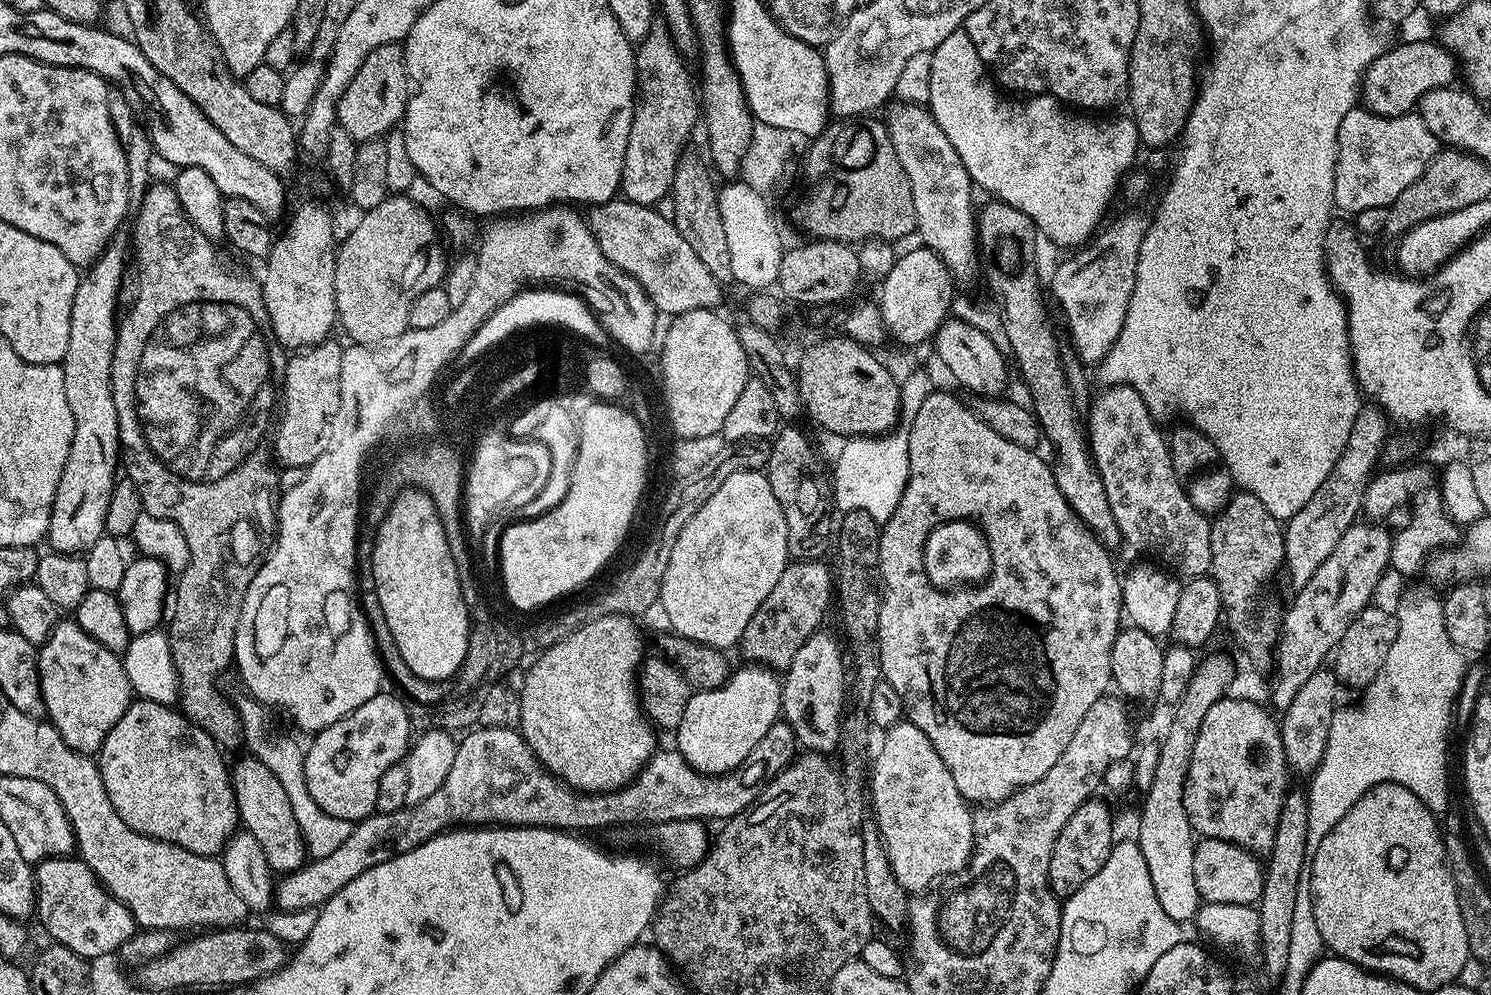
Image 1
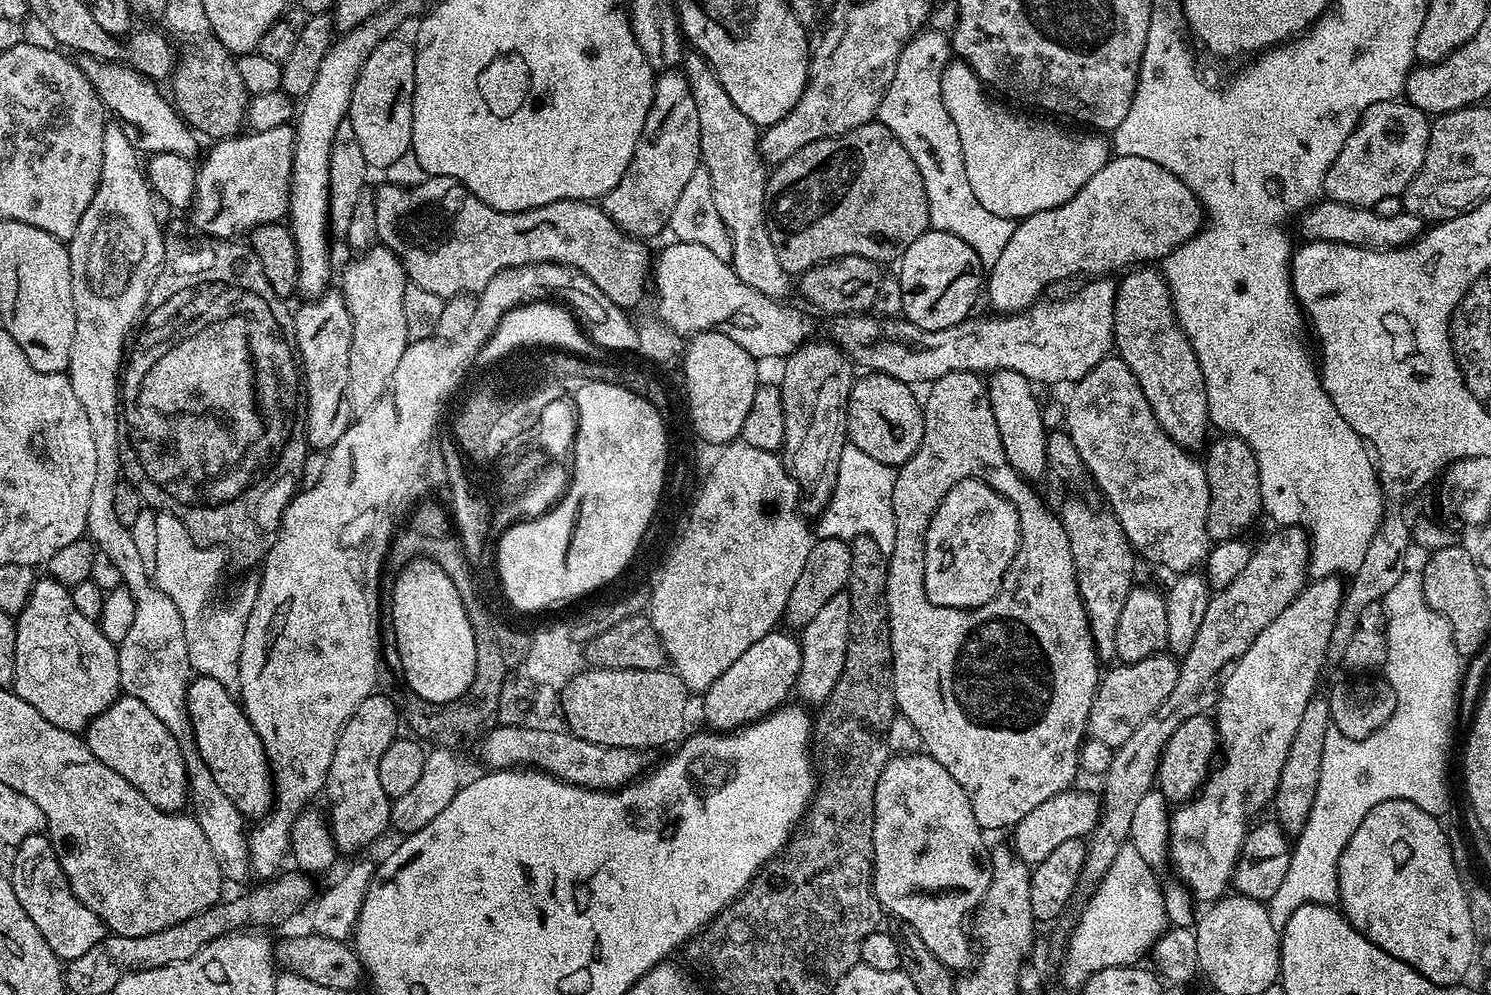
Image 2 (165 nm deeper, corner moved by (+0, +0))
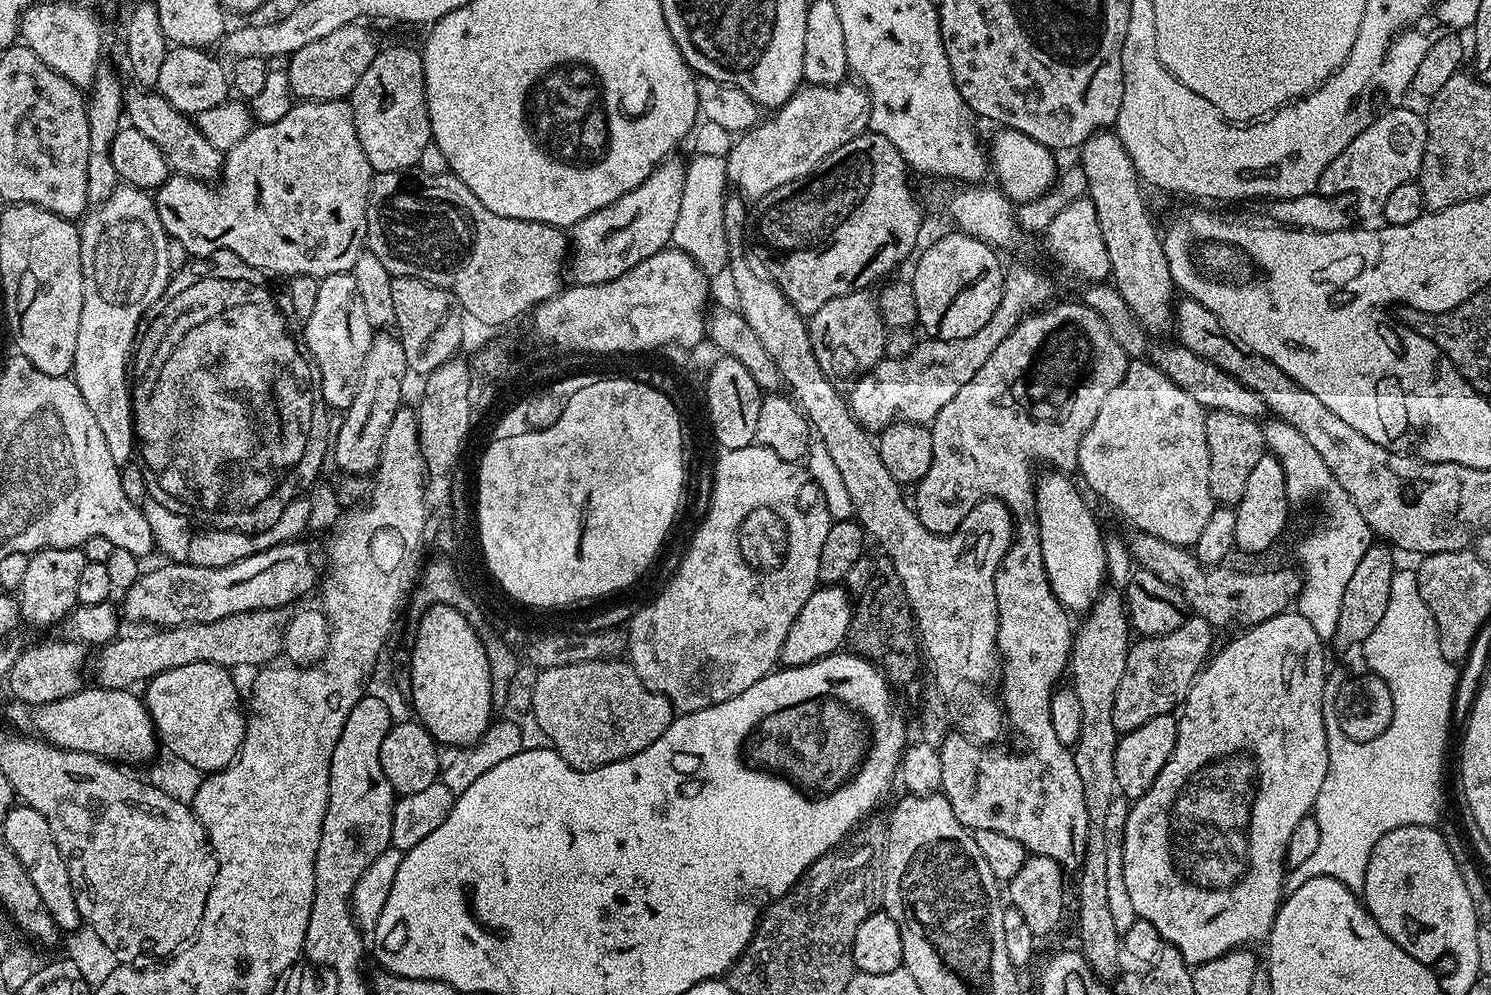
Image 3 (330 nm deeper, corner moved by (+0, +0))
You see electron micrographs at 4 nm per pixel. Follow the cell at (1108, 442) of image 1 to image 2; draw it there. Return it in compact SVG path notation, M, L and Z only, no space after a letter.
M1119 355L1105 356L1096 368L1075 381L1073 388L1076 389L1068 400L1066 431L1071 434L1074 446L1078 446L1087 475L1093 476L1104 491L1107 507L1122 526L1133 549L1150 563L1169 568L1172 574L1199 569L1210 551L1210 490L1203 463L1199 459L1196 461L1189 449L1178 446L1164 433L1162 426L1158 426L1154 410L1150 410L1150 402L1146 402L1146 394L1142 394L1142 386Z

